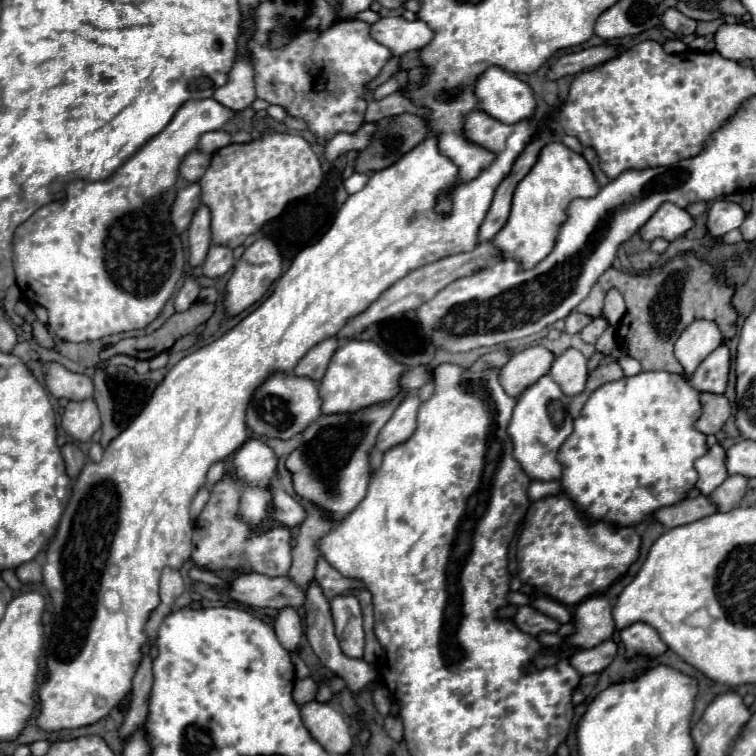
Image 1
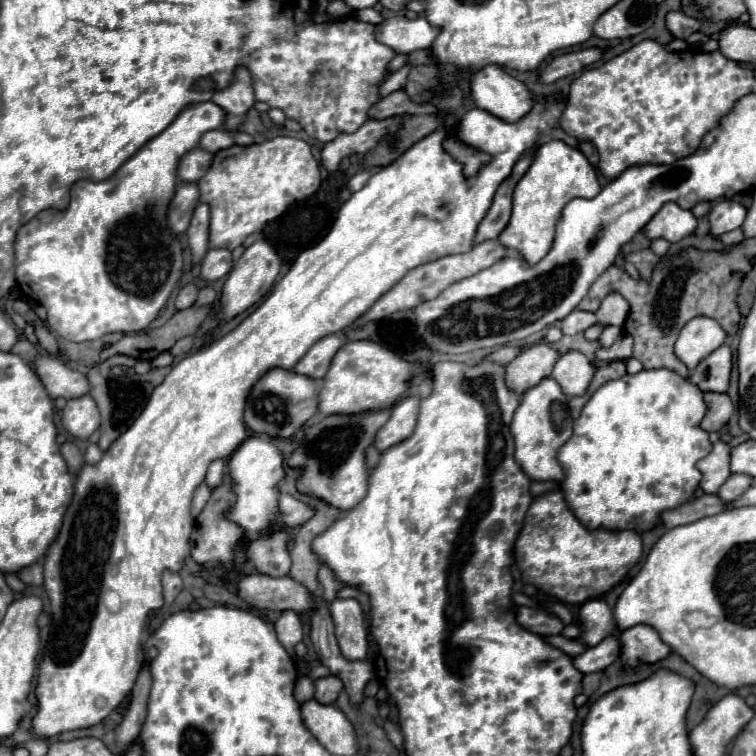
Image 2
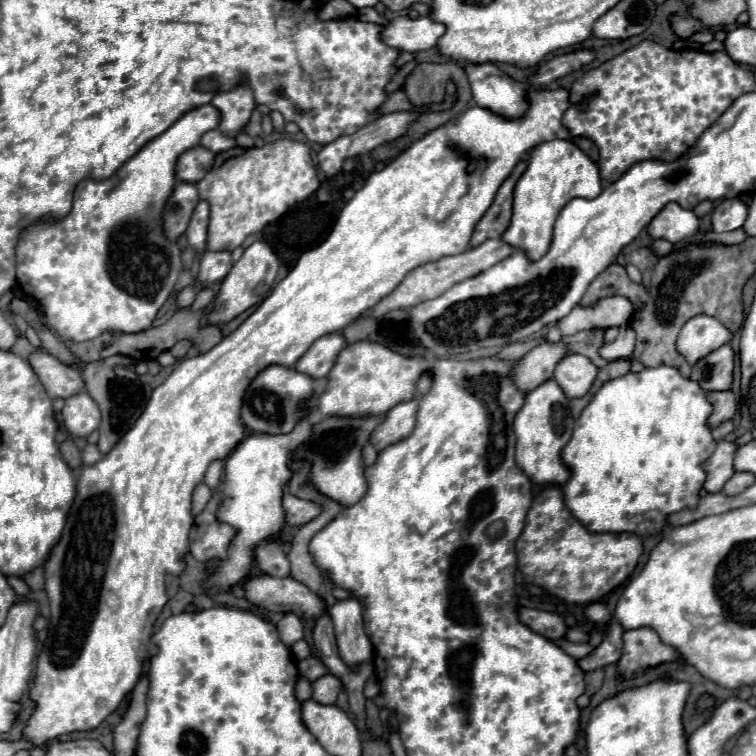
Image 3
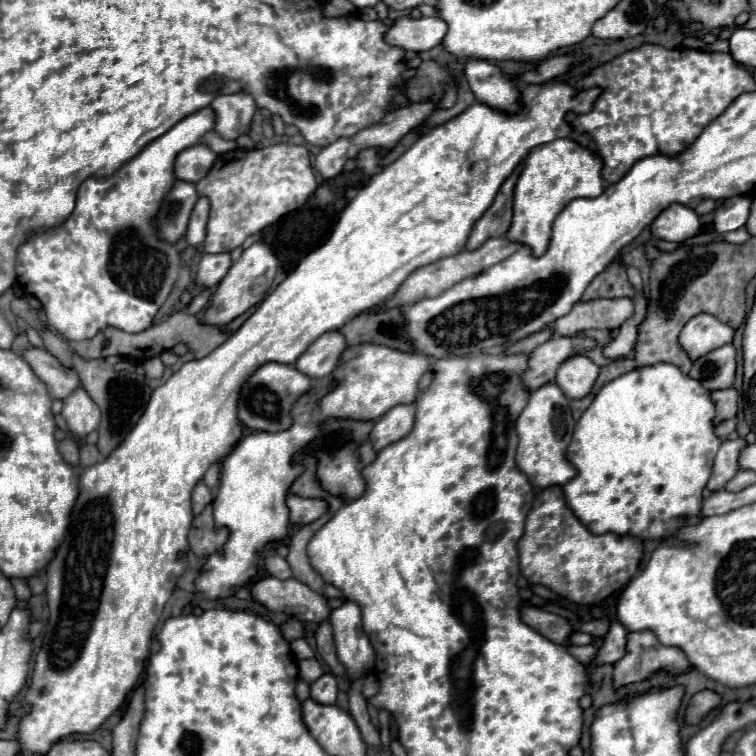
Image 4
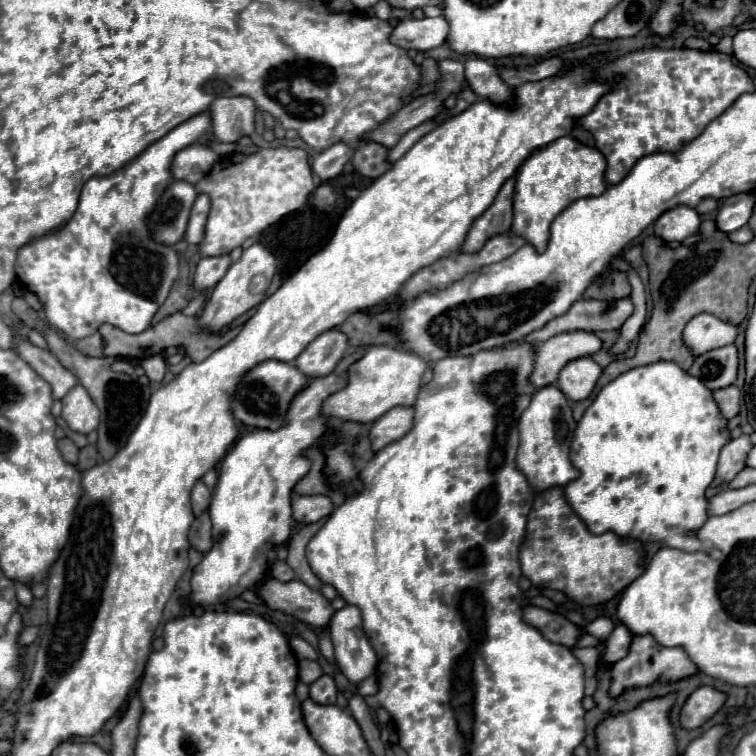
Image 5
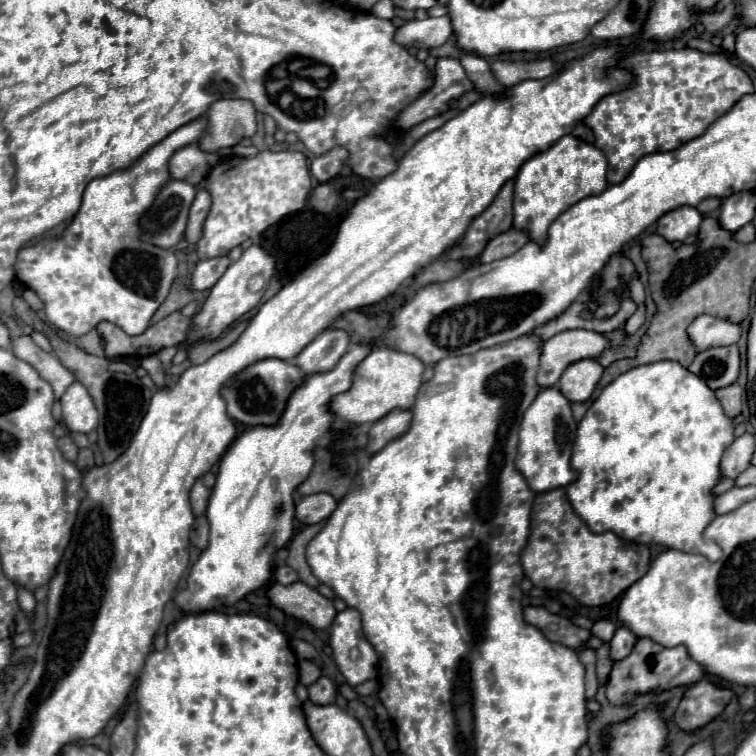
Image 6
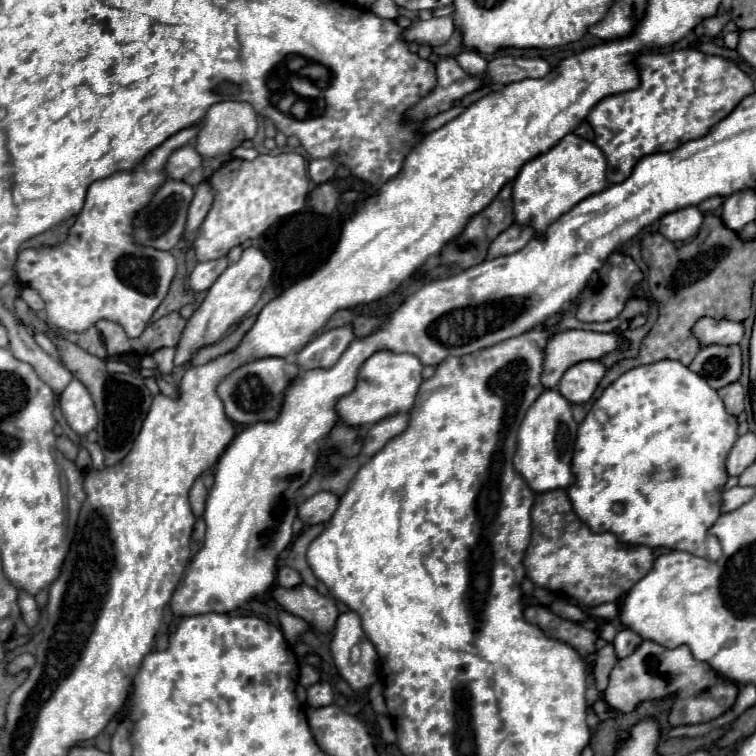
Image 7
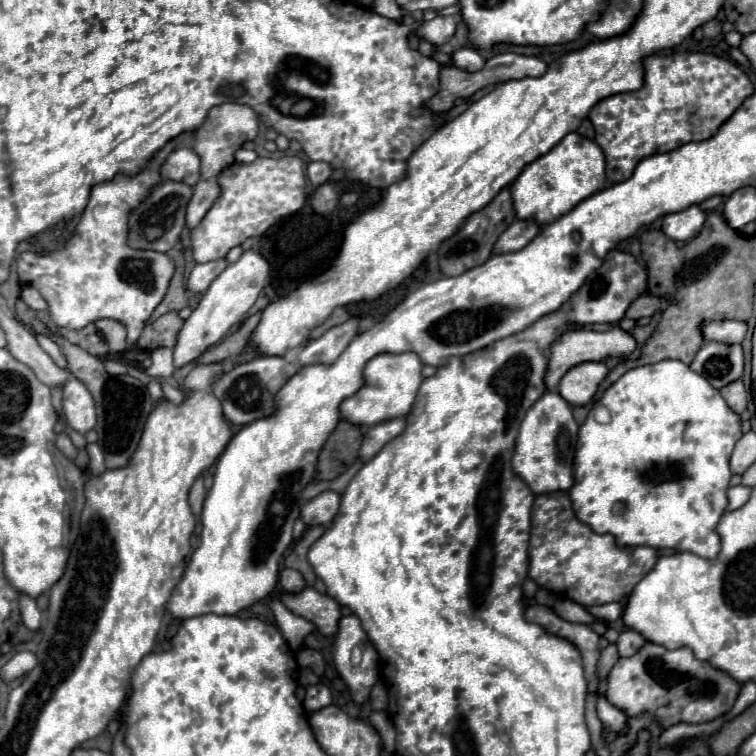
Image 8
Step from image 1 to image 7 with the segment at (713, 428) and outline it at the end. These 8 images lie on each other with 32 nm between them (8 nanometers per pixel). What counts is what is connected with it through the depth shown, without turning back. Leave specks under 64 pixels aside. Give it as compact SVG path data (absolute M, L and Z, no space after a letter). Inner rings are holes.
M732 382L724 388L720 388L718 396L722 398L728 414L738 416L744 410L744 388L740 386L740 382Z

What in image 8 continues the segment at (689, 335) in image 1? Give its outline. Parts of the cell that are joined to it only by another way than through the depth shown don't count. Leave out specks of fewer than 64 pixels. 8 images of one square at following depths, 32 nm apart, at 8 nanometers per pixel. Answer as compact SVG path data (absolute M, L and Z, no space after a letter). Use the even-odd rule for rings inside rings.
M706 320L700 324L700 334L704 342L722 342L722 344L740 344L746 336L746 322L738 320Z

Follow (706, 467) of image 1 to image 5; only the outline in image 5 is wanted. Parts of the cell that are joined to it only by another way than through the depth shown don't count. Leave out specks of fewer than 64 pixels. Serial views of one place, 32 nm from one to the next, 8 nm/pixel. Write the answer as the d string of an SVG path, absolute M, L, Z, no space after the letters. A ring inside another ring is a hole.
M740 436L724 444L720 450L716 474L710 486L720 486L722 482L730 482L744 468L744 452L748 452L748 448L752 448L752 442L748 436Z

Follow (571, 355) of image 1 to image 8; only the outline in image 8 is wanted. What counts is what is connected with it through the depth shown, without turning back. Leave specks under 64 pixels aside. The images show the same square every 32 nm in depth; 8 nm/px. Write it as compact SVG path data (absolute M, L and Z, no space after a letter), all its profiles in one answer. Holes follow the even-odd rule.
M582 362L574 368L570 368L560 384L558 392L568 400L572 406L582 406L588 404L598 390L598 384L606 378L608 368L604 362Z

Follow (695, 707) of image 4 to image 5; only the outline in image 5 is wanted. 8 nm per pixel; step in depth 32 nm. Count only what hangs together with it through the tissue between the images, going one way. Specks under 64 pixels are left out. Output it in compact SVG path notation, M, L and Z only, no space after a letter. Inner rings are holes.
M702 686L696 692L692 692L690 698L686 700L686 704L682 706L680 724L684 728L698 728L712 714L716 714L724 706L724 702L726 702L726 694L722 694L710 686Z

